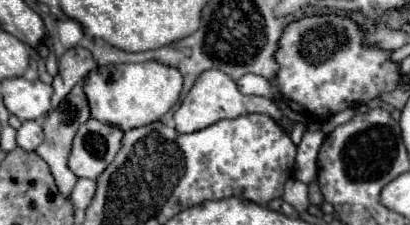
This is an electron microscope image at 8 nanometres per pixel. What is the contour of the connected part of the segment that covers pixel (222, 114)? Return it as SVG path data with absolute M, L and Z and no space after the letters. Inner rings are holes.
M205 71L195 81L191 91L183 99L181 107L175 111L175 123L177 123L175 129L177 129L177 133L193 133L193 131L201 131L221 119L235 119L235 117L249 115L249 113L263 113L263 115L273 117L275 121L279 121L283 117L283 113L277 109L277 105L273 101L269 101L265 97L243 95L237 89L237 83L223 71Z

